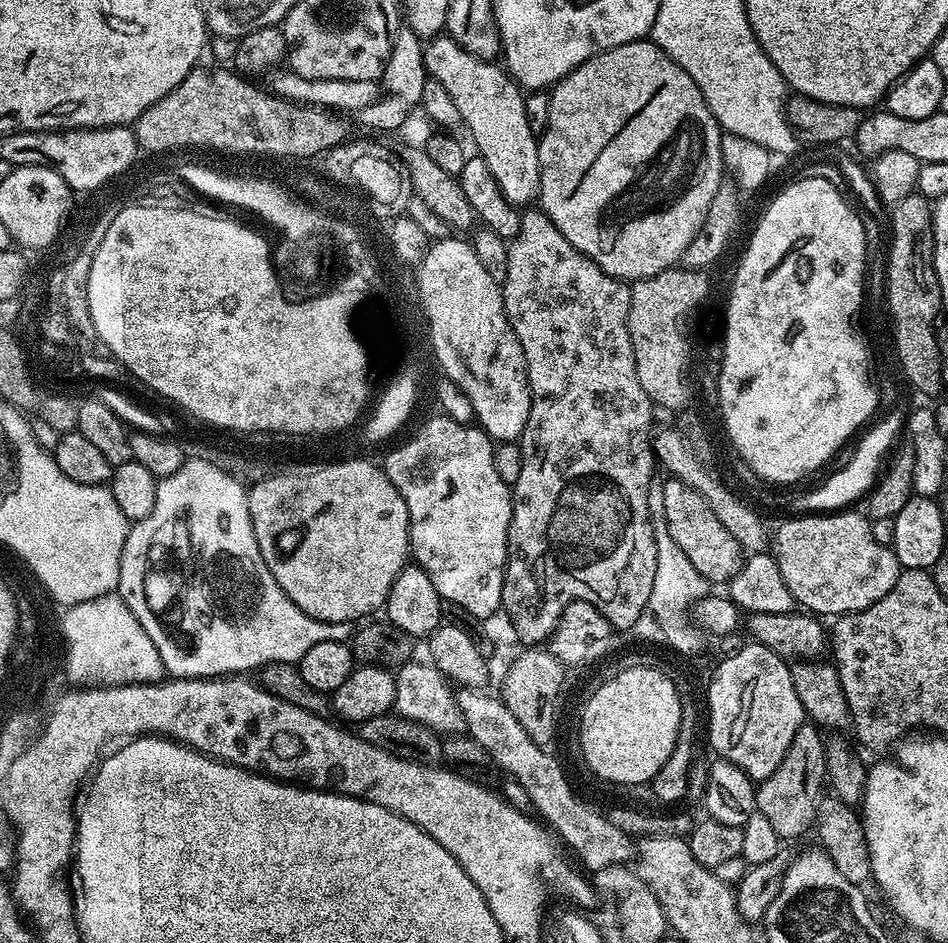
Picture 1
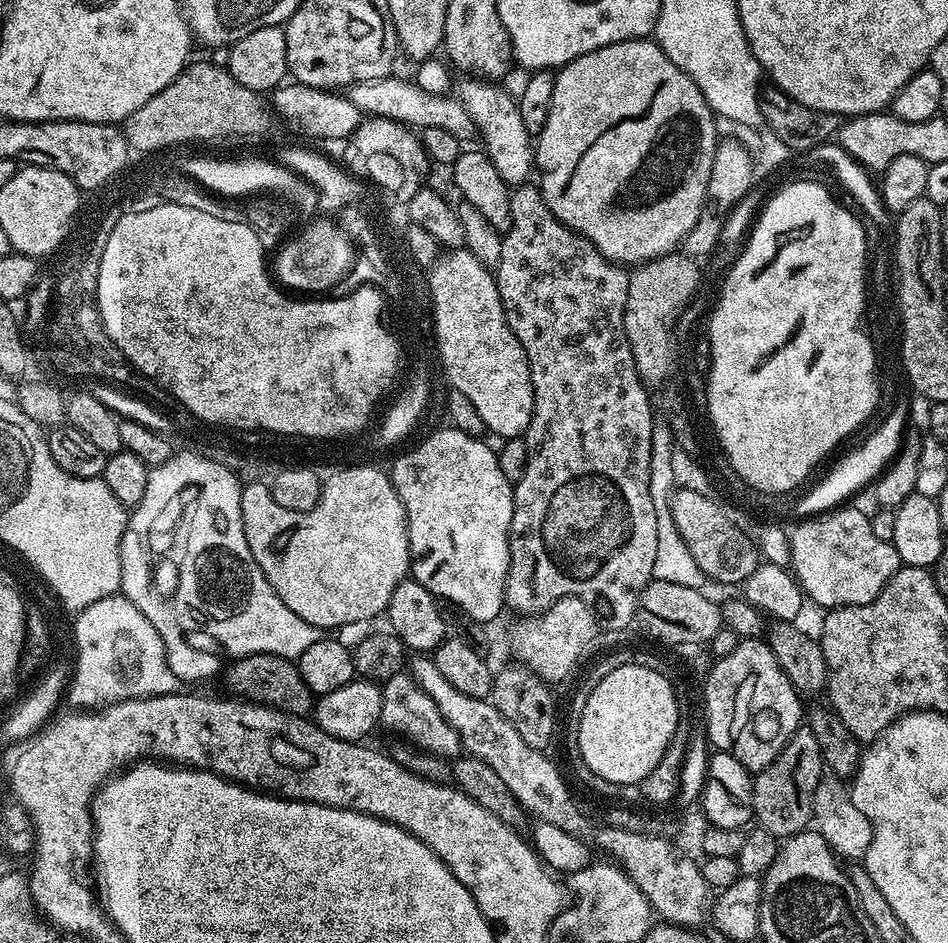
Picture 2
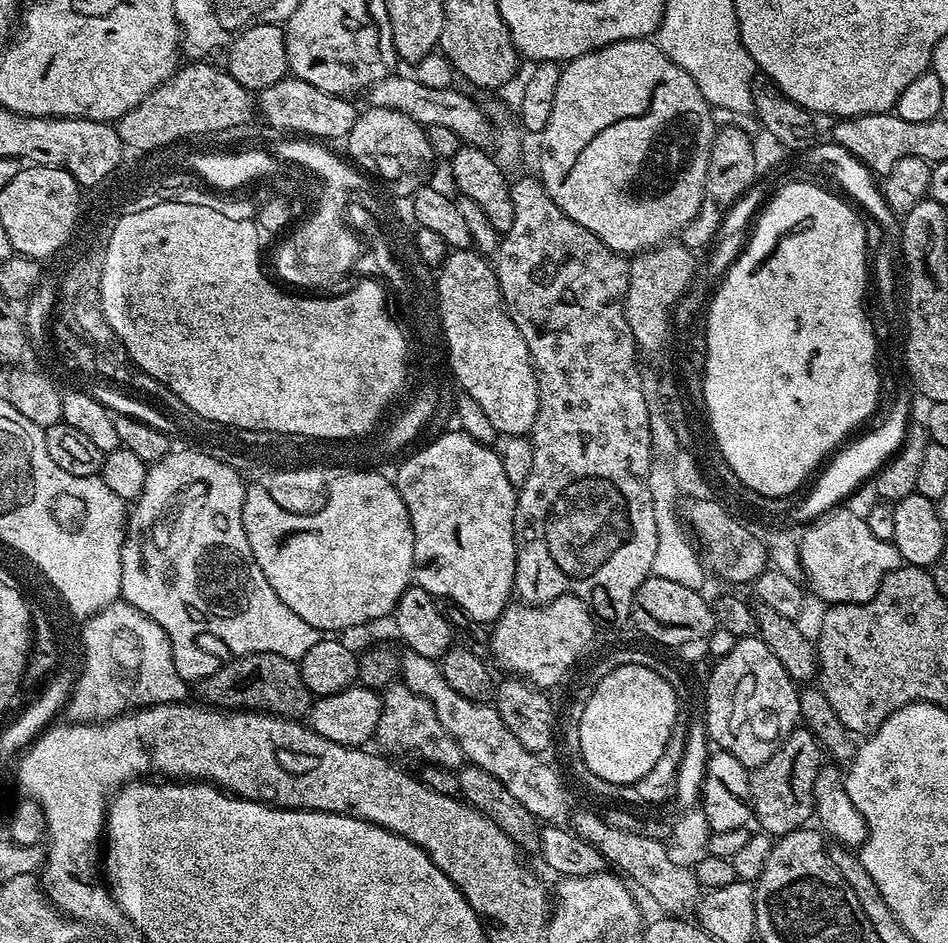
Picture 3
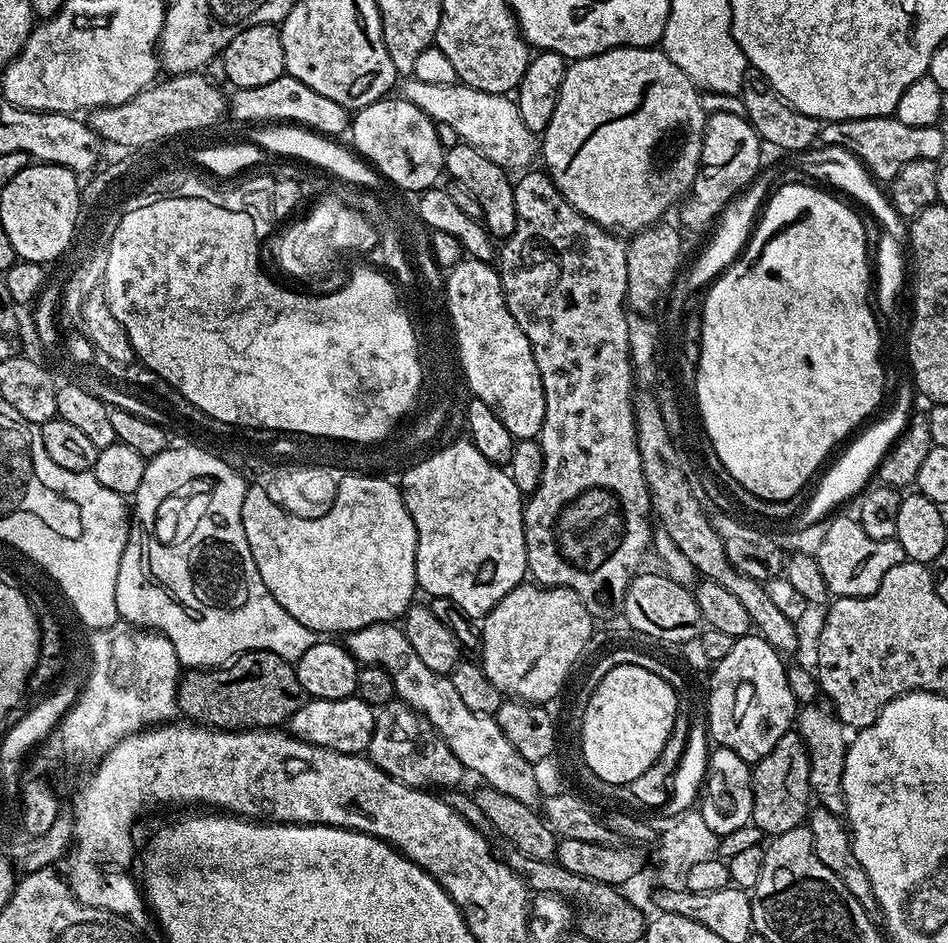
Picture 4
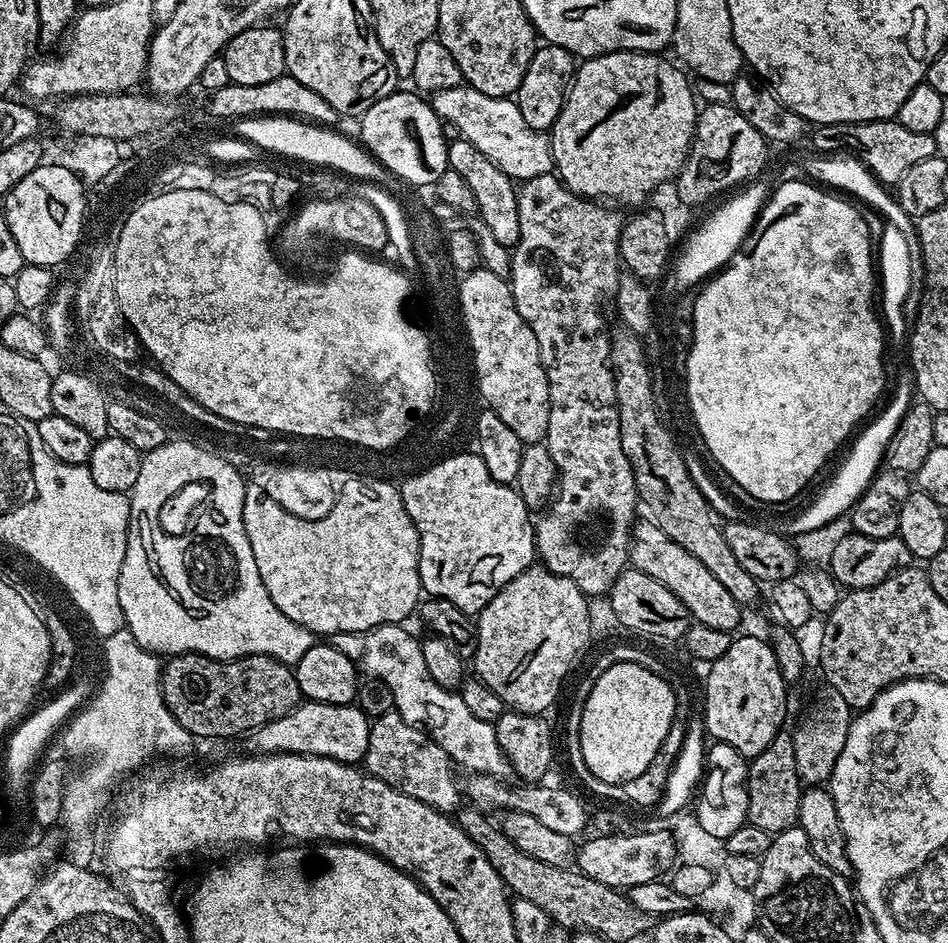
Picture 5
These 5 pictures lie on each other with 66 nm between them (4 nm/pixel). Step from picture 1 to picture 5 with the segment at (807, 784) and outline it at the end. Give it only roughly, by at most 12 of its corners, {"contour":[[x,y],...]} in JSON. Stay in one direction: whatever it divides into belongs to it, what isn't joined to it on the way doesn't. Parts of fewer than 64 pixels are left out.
{"contour":[[780,731],[748,765],[747,823],[798,821],[794,742]]}

